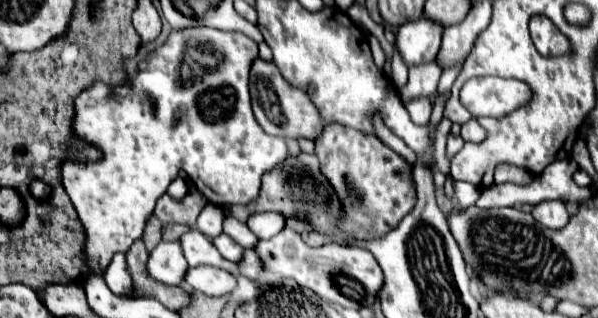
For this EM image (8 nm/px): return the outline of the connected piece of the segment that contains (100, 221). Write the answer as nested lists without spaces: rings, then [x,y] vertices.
[[[211,27],[171,31],[165,45],[151,53],[139,65],[137,73],[129,75],[131,83],[125,87],[93,83],[93,87],[77,97],[73,127],[81,139],[103,151],[103,159],[93,165],[63,163],[65,191],[77,207],[87,231],[85,251],[91,273],[103,273],[115,253],[127,253],[131,243],[143,237],[145,223],[157,199],[167,191],[179,169],[185,169],[207,201],[219,207],[247,205],[257,199],[261,175],[287,157],[287,147],[281,137],[261,131],[261,125],[253,119],[249,73],[255,57],[257,43],[237,31],[219,31]]]

